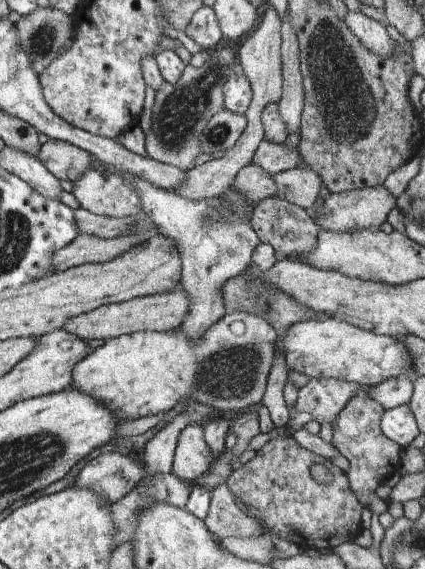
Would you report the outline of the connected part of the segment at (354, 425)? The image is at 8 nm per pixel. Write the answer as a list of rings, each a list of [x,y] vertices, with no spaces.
[[[362,389],[350,399],[345,409],[338,414],[332,424],[333,437],[331,443],[338,451],[348,459],[351,465],[352,481],[354,495],[360,500],[362,505],[370,505],[372,497],[376,495],[374,489],[378,483],[388,475],[395,473],[400,467],[400,447],[394,440],[390,441],[381,430],[382,415],[385,414],[385,408],[378,401],[366,395]]]

